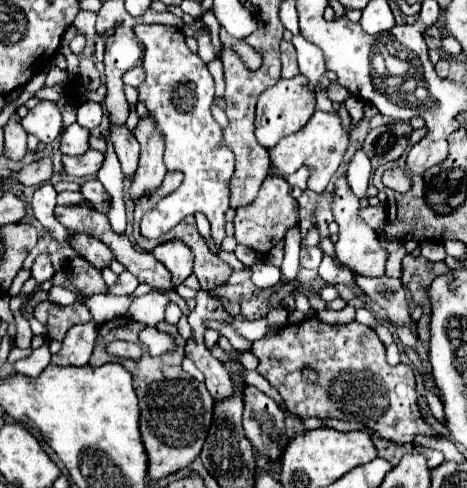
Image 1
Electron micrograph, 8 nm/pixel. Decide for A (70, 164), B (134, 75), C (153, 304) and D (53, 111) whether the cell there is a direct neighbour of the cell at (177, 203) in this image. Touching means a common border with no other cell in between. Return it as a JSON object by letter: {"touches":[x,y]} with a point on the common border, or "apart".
{"A":"apart","B":{"touches":[144,74]},"C":"apart","D":"apart"}

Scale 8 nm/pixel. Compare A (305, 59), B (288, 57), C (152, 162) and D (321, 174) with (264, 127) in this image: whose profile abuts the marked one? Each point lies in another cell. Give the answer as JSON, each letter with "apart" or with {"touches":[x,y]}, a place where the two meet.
{"A":{"touches":[306,80]},"B":{"touches":[290,77]},"C":"apart","D":{"touches":[293,132]}}

